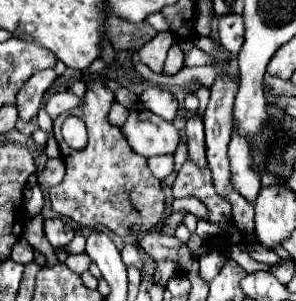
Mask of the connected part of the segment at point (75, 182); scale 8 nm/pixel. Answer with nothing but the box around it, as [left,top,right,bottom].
[49,79,185,237]

